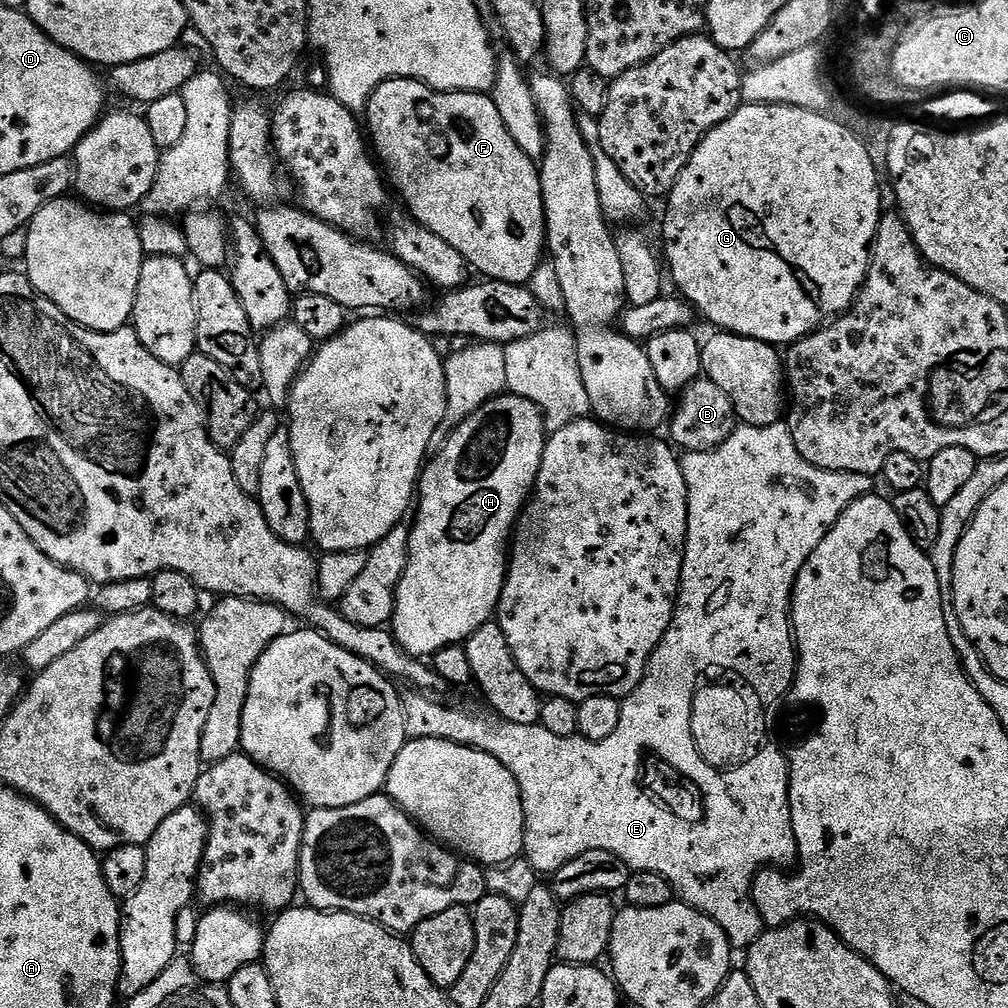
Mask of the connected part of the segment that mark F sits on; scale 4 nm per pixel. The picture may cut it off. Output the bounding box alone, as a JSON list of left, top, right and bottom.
[366,76,548,285]

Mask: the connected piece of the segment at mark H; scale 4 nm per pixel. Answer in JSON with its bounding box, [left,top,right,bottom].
[390,394,546,658]

